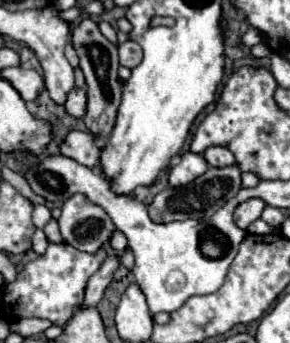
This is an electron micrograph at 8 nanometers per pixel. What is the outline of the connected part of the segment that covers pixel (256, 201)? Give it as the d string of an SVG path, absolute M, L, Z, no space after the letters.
M250 198L246 202L242 202L236 212L234 212L234 220L240 228L248 228L248 224L252 224L254 220L260 218L262 210L266 208L266 202L260 198Z

